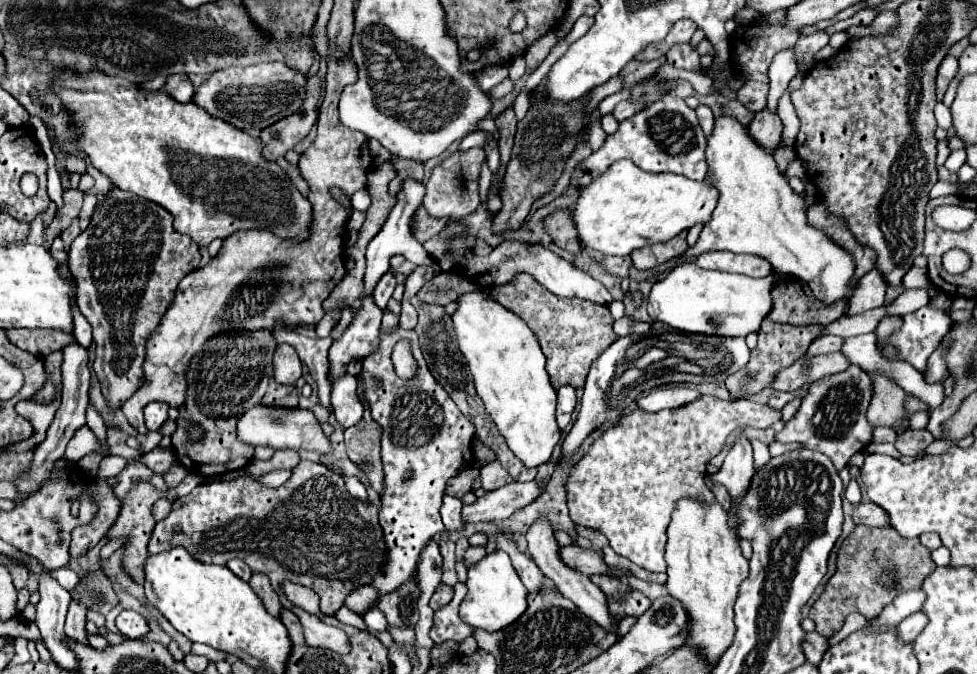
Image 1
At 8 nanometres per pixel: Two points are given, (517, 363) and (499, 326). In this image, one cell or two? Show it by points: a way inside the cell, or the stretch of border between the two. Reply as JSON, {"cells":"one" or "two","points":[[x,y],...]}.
{"cells":"one","points":[[512,345]]}

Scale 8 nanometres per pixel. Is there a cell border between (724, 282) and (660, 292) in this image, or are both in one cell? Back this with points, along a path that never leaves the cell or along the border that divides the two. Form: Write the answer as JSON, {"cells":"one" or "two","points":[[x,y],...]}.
{"cells":"one","points":[[692,292]]}

